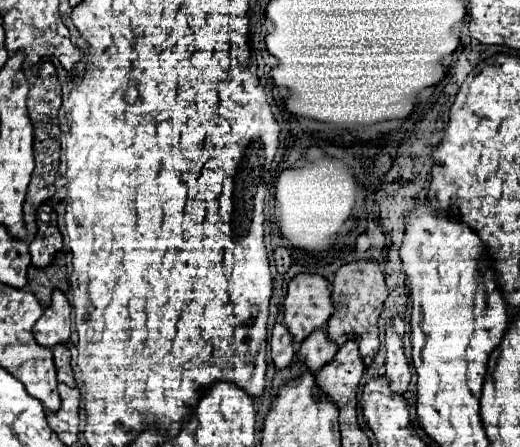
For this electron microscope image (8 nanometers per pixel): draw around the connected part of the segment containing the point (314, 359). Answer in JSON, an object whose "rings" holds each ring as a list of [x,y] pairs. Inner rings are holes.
{"rings":[[[316,330],[302,342],[302,346],[298,350],[298,358],[306,364],[306,368],[310,372],[318,372],[324,364],[328,364],[334,358],[336,350],[338,350],[338,346],[328,340],[326,332]]]}

